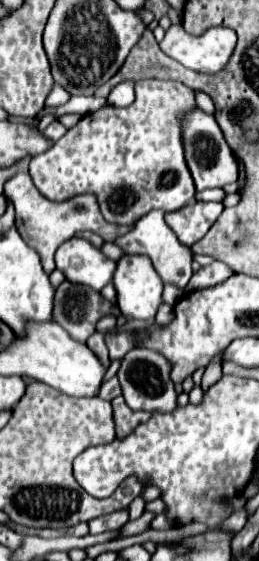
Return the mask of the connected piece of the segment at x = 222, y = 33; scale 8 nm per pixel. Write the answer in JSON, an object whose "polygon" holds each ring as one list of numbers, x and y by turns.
{"polygon":[[172,25,160,41,160,49,168,57,198,73,222,71,234,51,234,45,236,33,226,27,212,27,204,35,194,37,188,35,184,27]]}

